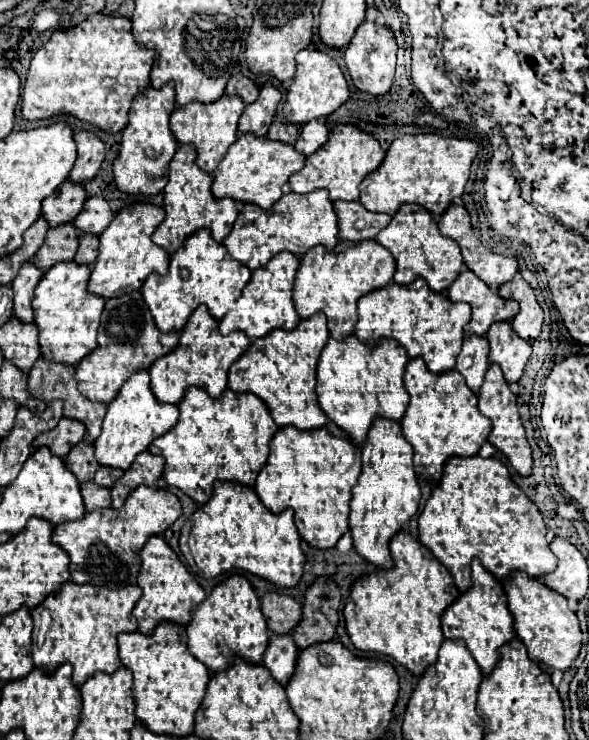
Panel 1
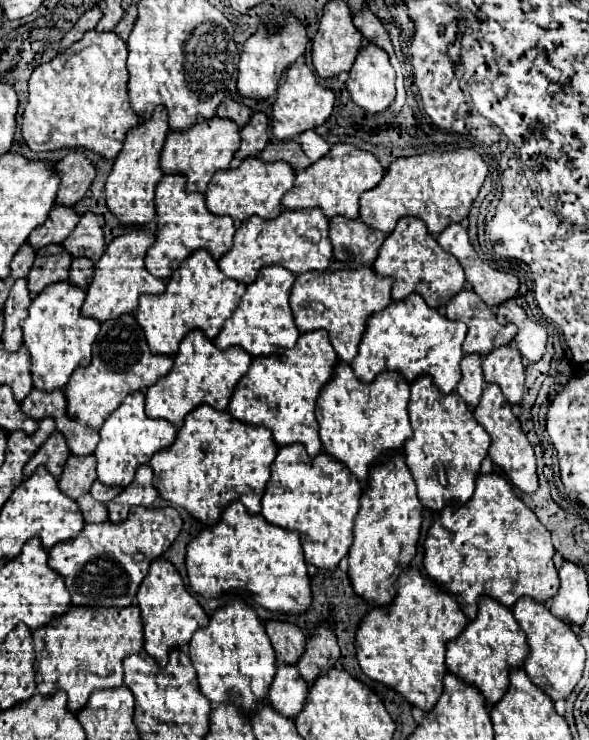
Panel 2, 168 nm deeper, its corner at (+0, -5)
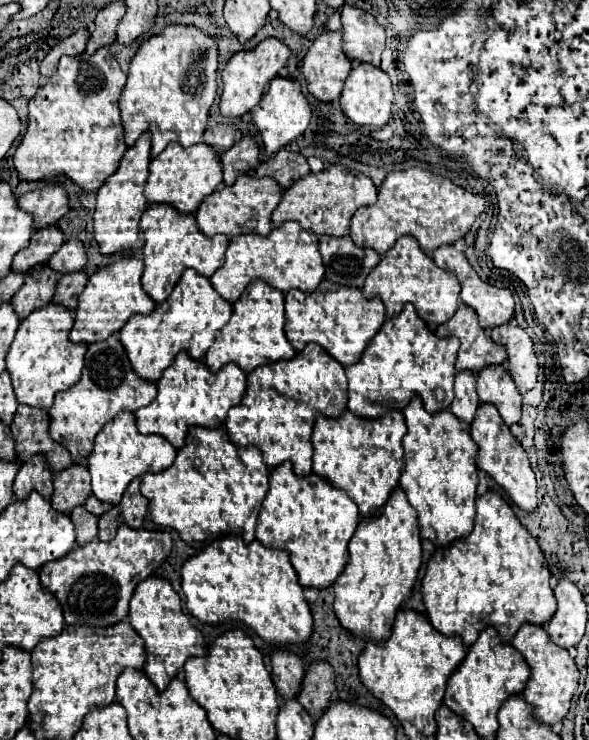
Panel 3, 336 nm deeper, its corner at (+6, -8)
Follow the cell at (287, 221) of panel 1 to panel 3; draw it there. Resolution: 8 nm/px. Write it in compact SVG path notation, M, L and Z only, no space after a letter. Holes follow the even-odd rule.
M284 222L282 226L274 228L268 236L260 236L256 232L240 234L230 240L226 250L226 262L210 276L214 290L228 302L236 302L244 288L254 280L262 278L270 286L288 292L292 288L300 288L304 292L316 290L324 276L322 258L318 246L304 246L300 240L300 224L298 222Z

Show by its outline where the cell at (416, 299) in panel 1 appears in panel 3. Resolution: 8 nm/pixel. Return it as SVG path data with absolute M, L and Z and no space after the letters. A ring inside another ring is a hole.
M406 304L404 310L392 318L386 318L386 322L382 324L382 328L376 332L376 336L368 342L368 346L362 352L362 358L352 364L346 366L346 378L348 378L348 392L350 392L350 410L356 416L362 418L378 418L388 410L388 402L392 400L398 408L404 408L410 398L416 394L422 398L424 408L428 412L440 412L450 408L452 398L454 398L454 376L456 376L456 368L454 368L454 360L456 360L456 352L458 352L458 338L456 336L448 336L448 338L438 338L424 320L420 320L416 308L412 304Z

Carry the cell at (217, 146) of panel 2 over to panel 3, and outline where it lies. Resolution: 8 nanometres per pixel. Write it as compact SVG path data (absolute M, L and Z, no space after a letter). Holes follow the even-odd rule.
M168 144L160 156L156 156L150 164L150 176L146 180L144 196L148 202L168 202L174 204L184 214L192 214L198 210L204 196L218 190L222 184L222 160L220 152L210 144L194 144L184 148L180 144Z

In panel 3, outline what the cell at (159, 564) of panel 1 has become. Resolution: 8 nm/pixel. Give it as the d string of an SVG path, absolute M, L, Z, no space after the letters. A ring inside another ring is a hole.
M148 576L148 580L142 580L142 584L136 586L136 592L130 600L128 620L144 640L144 648L148 656L144 664L144 672L160 688L160 692L162 688L168 686L168 680L178 674L186 658L202 656L206 652L202 632L190 622L190 616L182 610L180 596L174 592L172 584L166 578Z

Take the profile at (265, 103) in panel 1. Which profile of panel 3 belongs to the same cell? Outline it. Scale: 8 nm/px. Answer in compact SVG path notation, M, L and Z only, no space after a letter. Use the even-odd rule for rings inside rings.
M242 136L232 148L228 148L220 158L224 164L224 182L232 184L240 174L256 168L260 148L254 136Z

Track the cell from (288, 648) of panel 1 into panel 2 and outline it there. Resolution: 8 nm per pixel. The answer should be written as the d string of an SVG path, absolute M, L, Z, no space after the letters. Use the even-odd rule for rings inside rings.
M278 665L278 673L270 687L268 701L278 713L294 721L306 701L306 689L308 683L300 677L294 665Z

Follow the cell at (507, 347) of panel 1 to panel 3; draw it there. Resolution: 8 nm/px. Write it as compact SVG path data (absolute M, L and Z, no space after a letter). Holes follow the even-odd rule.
M506 364L484 366L478 372L478 396L480 396L480 402L494 404L508 426L520 420L522 396Z

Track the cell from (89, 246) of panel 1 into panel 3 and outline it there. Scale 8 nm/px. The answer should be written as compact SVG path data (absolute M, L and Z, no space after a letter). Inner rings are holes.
M68 272L68 274L62 274L60 280L58 280L56 294L54 294L54 300L52 302L62 304L62 306L74 310L76 304L78 304L78 296L84 290L86 282L88 282L88 276L84 272Z

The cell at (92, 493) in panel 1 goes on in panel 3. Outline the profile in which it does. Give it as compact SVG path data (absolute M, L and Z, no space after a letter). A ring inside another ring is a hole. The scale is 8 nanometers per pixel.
M76 506L70 516L76 526L76 542L78 544L86 544L86 542L98 538L98 516L90 514L84 506Z

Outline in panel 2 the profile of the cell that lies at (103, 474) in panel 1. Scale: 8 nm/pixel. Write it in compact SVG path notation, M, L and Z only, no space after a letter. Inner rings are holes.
M94 481L92 489L90 489L90 495L92 495L94 499L98 499L100 503L108 503L108 501L114 499L118 493L122 493L120 487L106 487L106 485L102 485L100 481Z

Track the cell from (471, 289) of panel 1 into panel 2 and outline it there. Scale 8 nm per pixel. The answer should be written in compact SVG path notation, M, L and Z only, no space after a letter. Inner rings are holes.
M460 291L448 305L446 317L450 321L462 321L468 325L468 335L464 339L464 351L486 355L500 345L512 343L516 335L514 325L500 325L494 311L472 291Z

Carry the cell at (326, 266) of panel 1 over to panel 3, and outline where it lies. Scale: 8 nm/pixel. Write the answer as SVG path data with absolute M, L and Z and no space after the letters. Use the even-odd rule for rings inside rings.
M340 286L330 292L300 292L292 290L286 294L286 336L290 344L300 350L306 342L316 342L336 358L342 366L354 364L368 340L380 330L386 320L382 300L366 300L360 288Z

